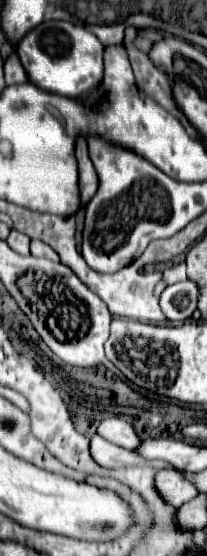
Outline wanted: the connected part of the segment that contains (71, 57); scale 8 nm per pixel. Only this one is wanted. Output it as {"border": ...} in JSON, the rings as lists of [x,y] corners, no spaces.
{"border":[[[47,20],[29,30],[17,44],[17,54],[29,82],[51,94],[77,98],[103,80],[103,46],[99,38],[65,20]]]}

